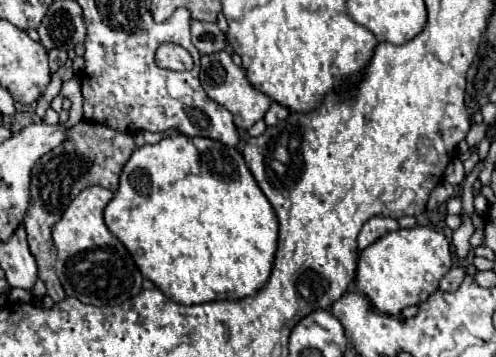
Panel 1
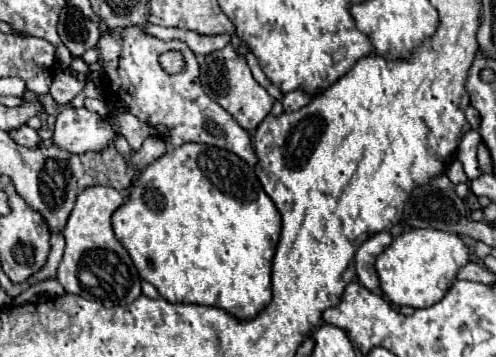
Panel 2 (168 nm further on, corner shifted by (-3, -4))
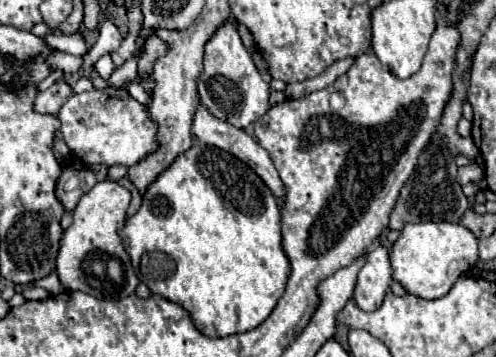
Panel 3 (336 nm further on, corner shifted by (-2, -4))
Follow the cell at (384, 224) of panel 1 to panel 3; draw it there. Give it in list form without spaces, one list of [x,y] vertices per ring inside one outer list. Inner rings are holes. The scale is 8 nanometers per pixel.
[[[378,244],[370,252],[366,252],[366,264],[358,272],[354,302],[362,310],[372,312],[374,308],[378,308],[378,304],[382,304],[390,282],[392,276],[390,276],[388,250],[382,244]]]

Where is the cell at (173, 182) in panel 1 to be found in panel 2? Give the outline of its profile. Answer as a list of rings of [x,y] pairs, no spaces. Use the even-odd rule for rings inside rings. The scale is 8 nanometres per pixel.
[[[183,144],[179,148],[165,152],[157,162],[149,164],[139,174],[137,182],[133,182],[131,198],[121,208],[117,208],[113,214],[113,232],[121,240],[121,244],[127,248],[139,276],[145,282],[153,284],[157,288],[157,292],[169,302],[185,302],[185,304],[201,304],[201,306],[221,308],[221,310],[229,312],[231,316],[235,316],[237,320],[255,318],[271,302],[271,264],[273,264],[275,248],[277,248],[279,234],[281,234],[281,216],[279,216],[273,200],[263,192],[263,186],[259,184],[259,178],[255,176],[255,170],[245,160],[235,156],[233,152],[227,152],[227,150],[221,150],[215,146],[207,146],[207,144]]]

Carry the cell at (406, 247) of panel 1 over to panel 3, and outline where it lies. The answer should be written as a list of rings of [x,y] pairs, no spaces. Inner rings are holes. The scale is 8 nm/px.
[[[450,222],[406,224],[390,252],[392,278],[400,282],[408,294],[424,300],[436,300],[448,294],[454,282],[476,262],[478,262],[478,240],[462,224],[450,224]]]

